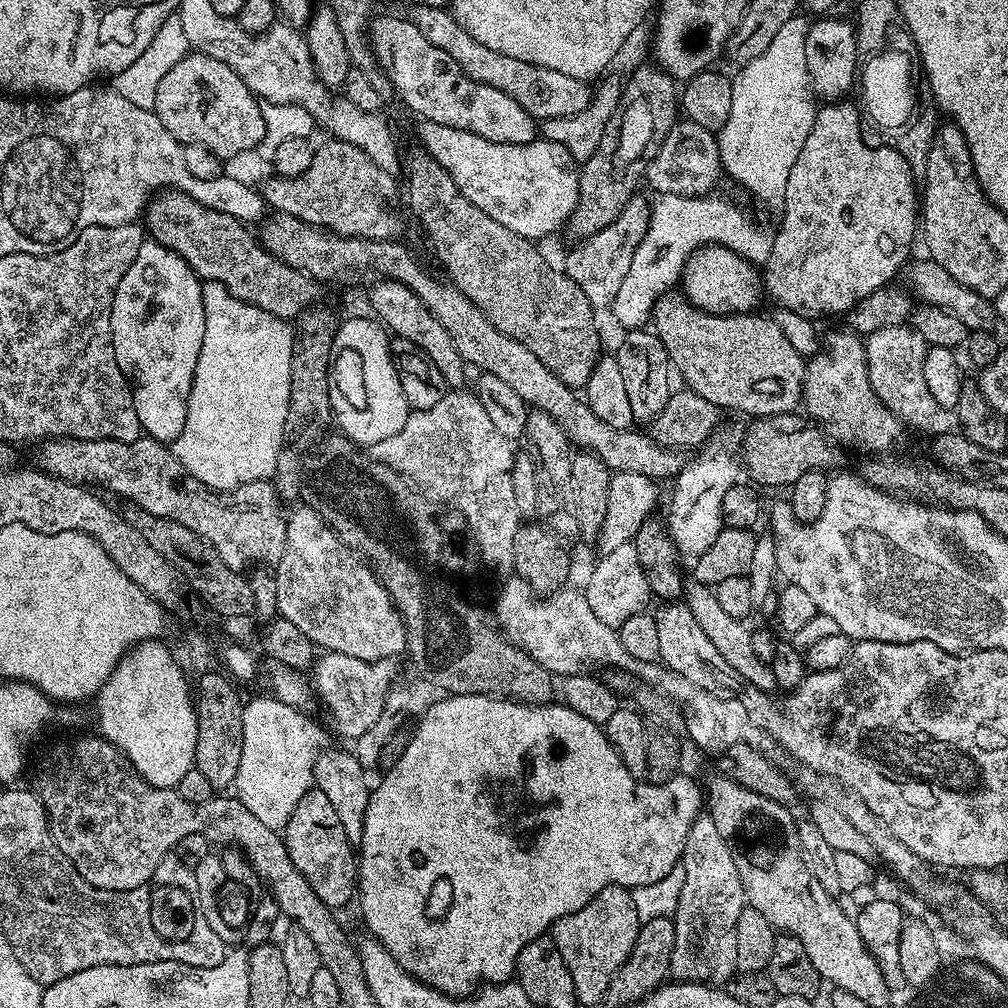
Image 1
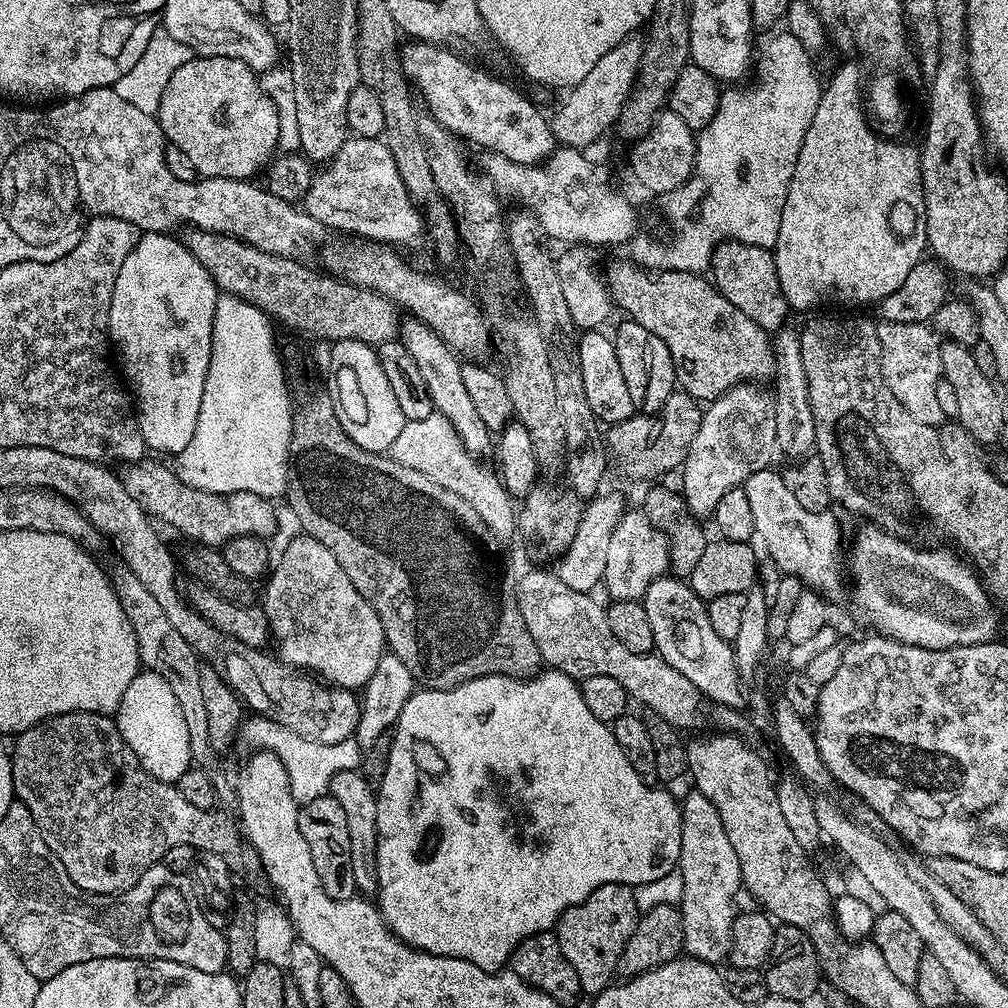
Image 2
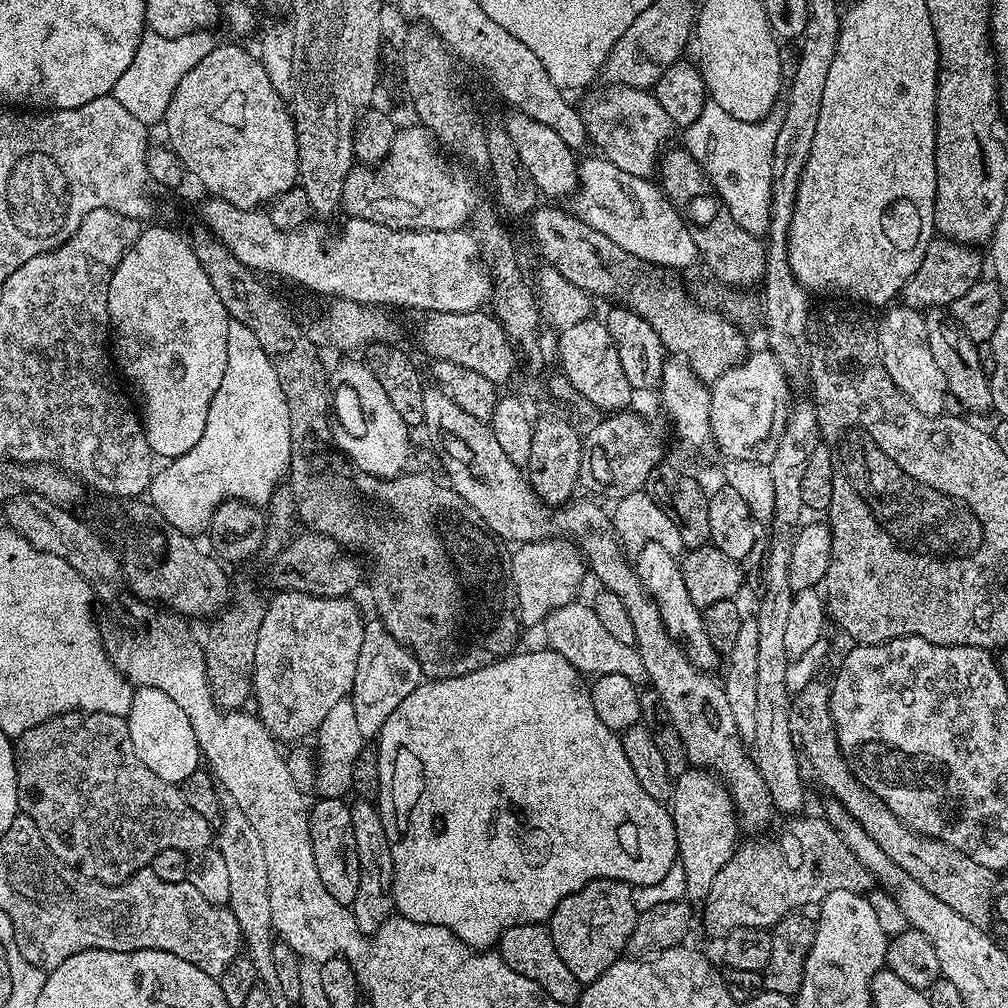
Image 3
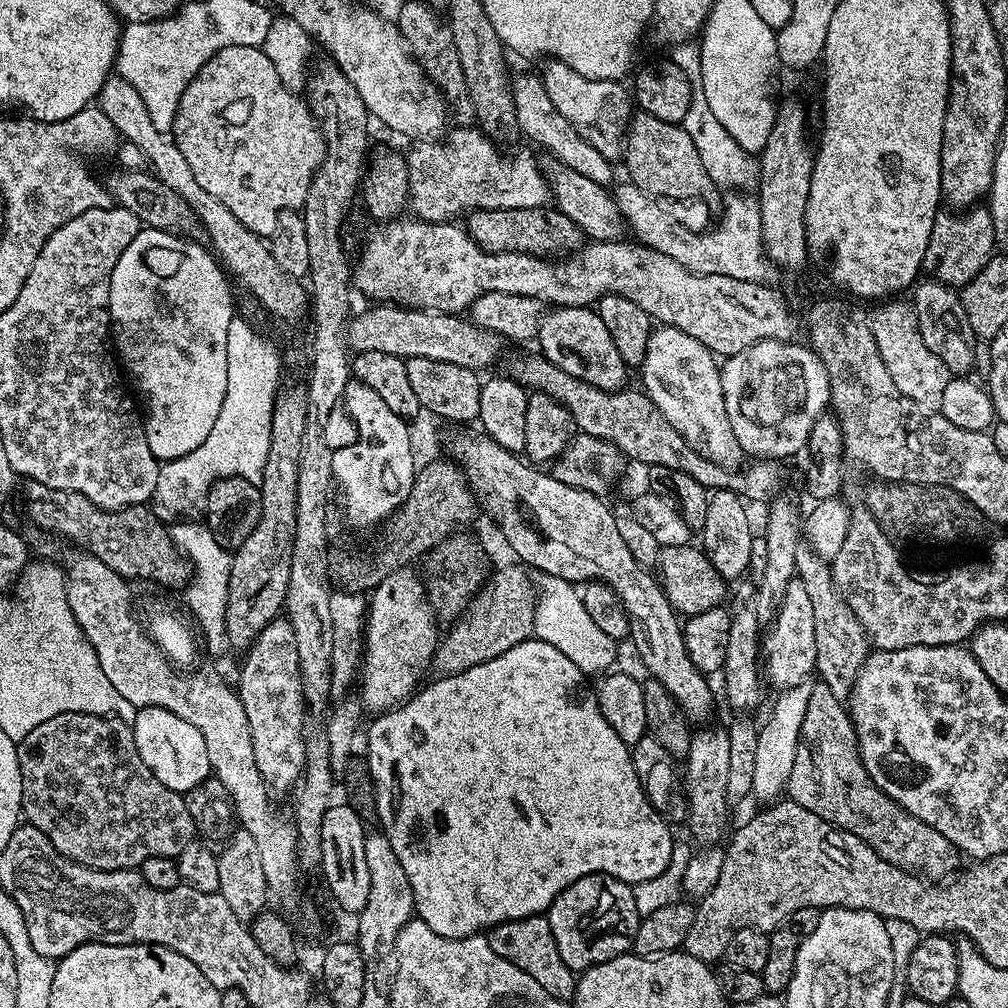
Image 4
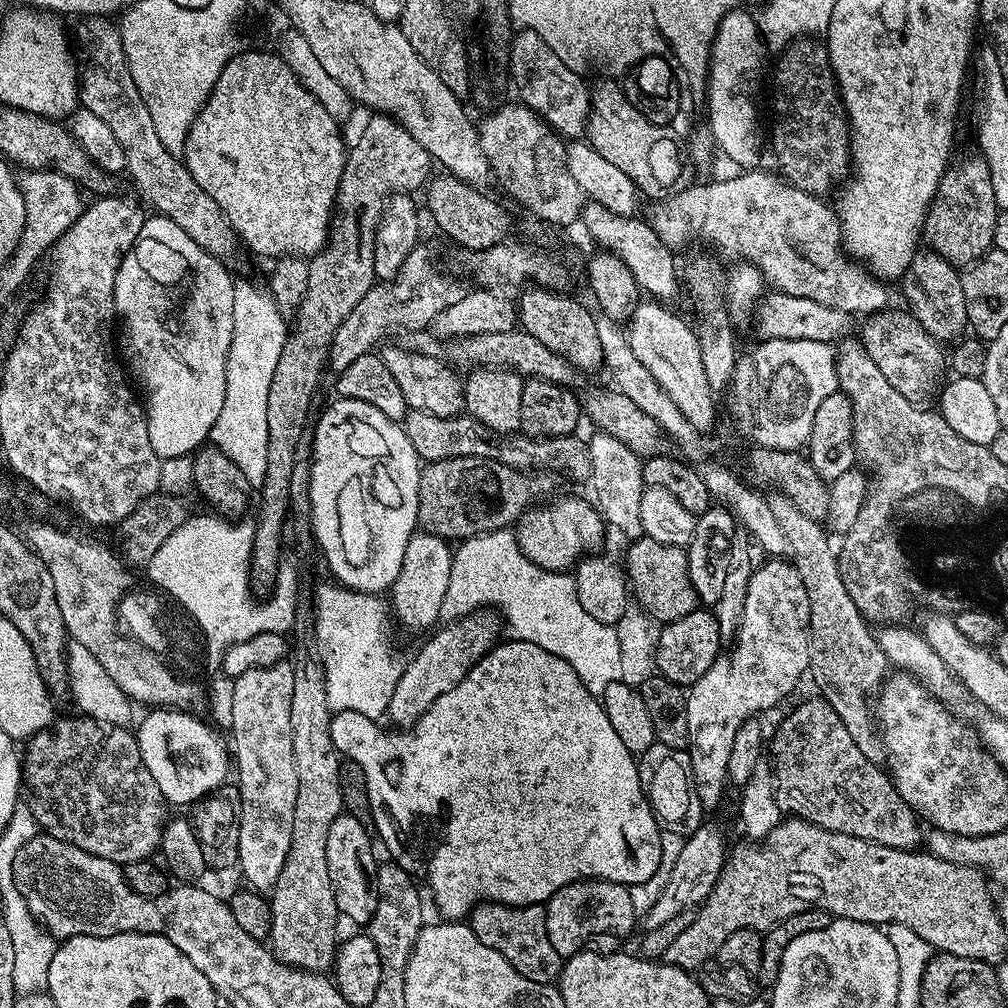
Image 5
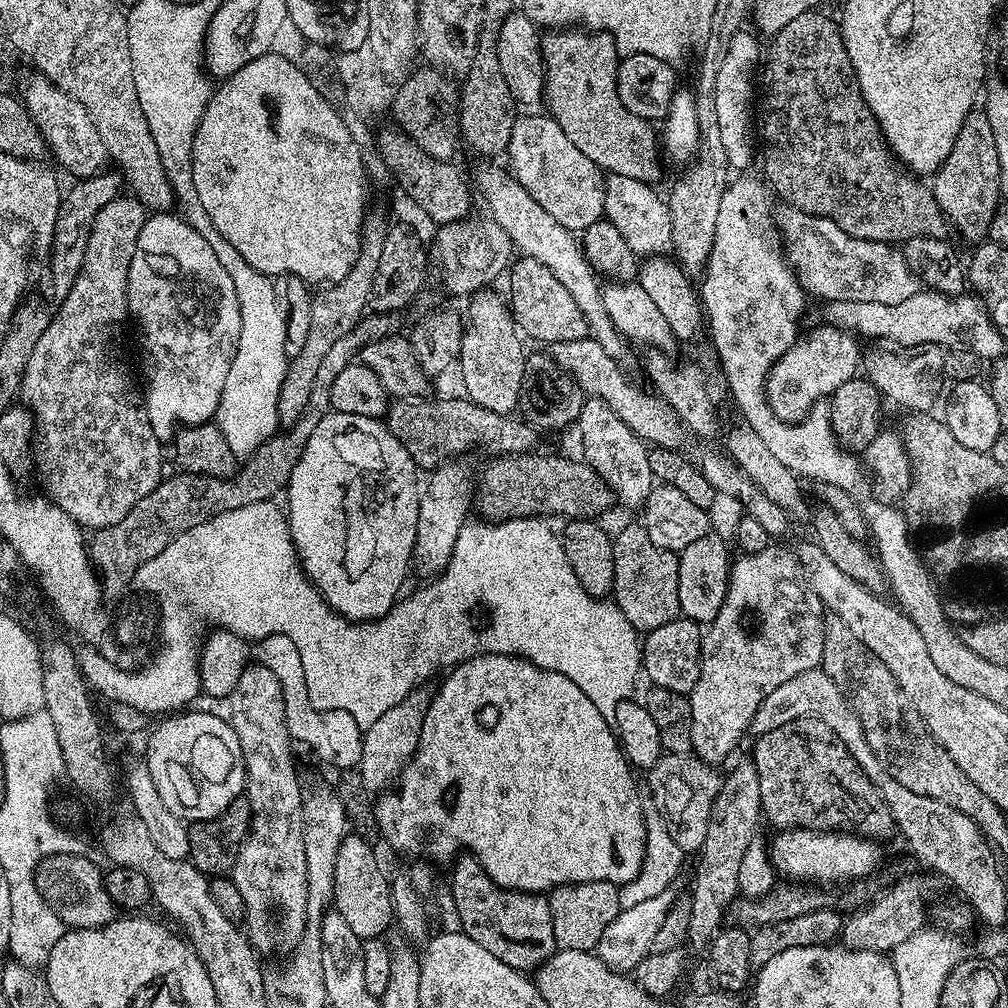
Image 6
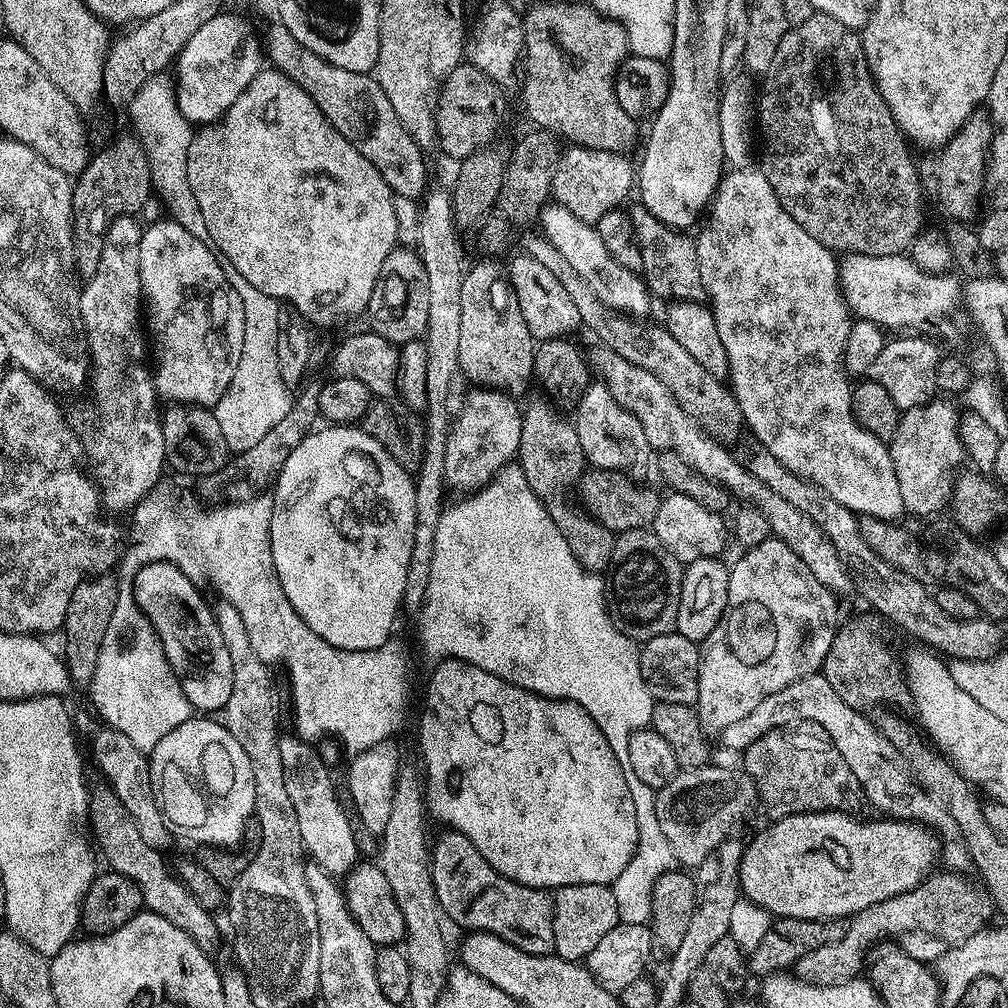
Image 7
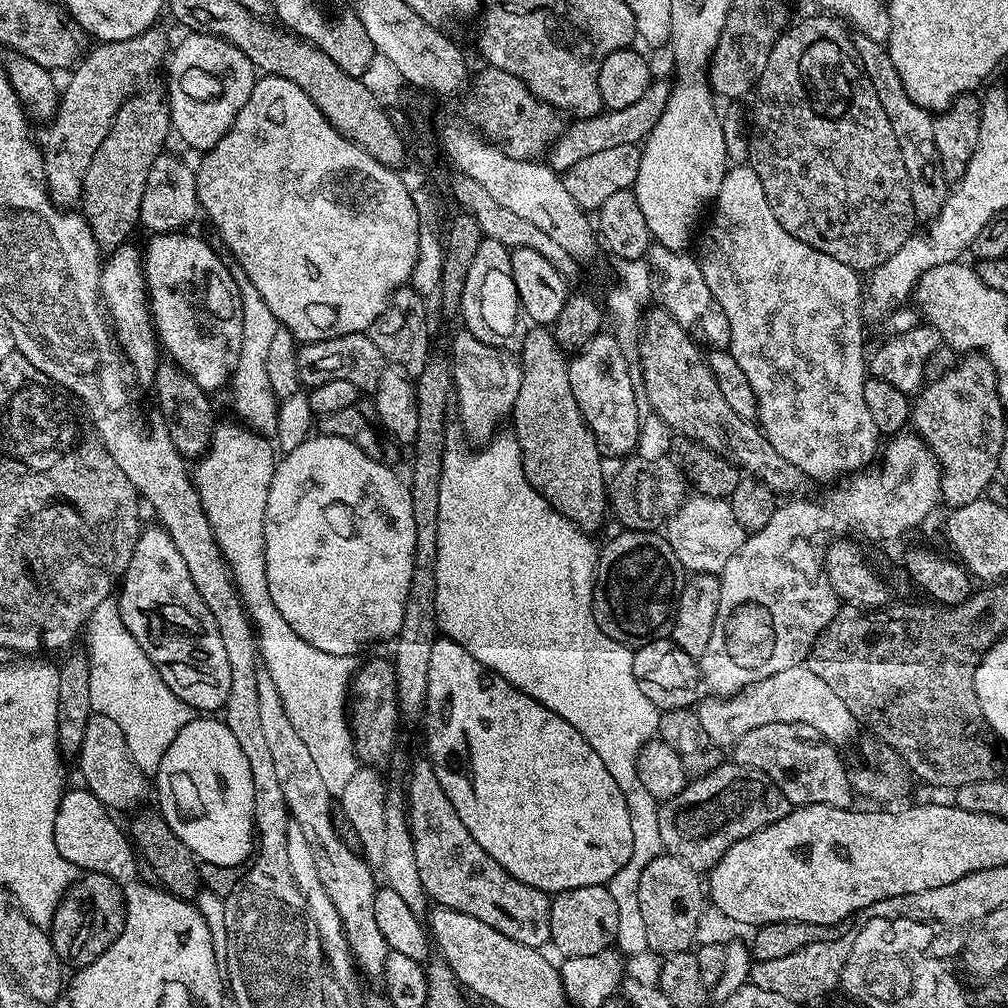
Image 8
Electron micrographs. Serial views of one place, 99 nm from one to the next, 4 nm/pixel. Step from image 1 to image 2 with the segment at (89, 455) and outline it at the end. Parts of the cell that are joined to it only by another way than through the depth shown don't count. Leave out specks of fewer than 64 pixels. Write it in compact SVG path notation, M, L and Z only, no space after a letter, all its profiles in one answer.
M151 458L138 460L123 470L122 479L126 490L130 490L130 498L134 498L134 502L138 502L149 517L157 521L165 520L170 527L189 536L192 542L204 546L223 546L239 536L271 538L276 532L277 505L265 496L249 492L222 496L218 492L207 492L189 481L181 480L169 465L167 468Z

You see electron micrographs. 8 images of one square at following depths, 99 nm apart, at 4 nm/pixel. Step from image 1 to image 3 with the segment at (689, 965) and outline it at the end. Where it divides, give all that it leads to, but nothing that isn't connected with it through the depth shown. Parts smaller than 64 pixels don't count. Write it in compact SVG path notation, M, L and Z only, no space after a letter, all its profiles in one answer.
M690 766L682 775L675 777L670 811L676 827L678 863L686 874L688 896L693 901L703 901L714 886L714 878L718 878L718 872L726 866L726 862L730 862L738 847L738 817L732 795L711 772Z

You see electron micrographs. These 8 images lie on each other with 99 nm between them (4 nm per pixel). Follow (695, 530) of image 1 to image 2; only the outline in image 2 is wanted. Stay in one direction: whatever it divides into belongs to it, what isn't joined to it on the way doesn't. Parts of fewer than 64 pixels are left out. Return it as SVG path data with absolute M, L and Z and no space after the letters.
M752 382L737 384L703 409L704 421L682 465L682 495L697 518L711 517L726 490L741 487L756 471L769 467L772 455L777 455L776 401L756 388Z

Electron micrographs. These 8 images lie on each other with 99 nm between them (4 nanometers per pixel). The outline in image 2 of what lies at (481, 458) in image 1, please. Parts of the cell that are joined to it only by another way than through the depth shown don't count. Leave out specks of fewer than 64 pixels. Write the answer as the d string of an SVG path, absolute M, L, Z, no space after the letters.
M432 411L426 418L410 420L402 426L402 434L394 440L390 449L392 459L402 462L402 466L410 466L426 478L434 478L438 486L446 486L446 490L454 490L458 498L464 498L478 510L482 522L498 538L505 538L517 531L517 509L513 497L504 488L503 481L495 471L492 472L484 464L479 464L477 457L466 450L462 438L454 430L454 426L437 411Z

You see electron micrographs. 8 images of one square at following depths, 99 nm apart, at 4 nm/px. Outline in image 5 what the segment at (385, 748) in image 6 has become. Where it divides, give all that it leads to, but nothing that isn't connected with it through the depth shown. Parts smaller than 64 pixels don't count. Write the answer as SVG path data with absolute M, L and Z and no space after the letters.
M481 610L464 616L460 620L447 623L420 648L420 653L412 661L403 665L398 682L394 686L394 694L390 694L390 702L386 713L397 729L407 730L415 724L416 719L446 690L454 690L458 682L470 671L491 648L495 648L502 636L502 620L495 611Z

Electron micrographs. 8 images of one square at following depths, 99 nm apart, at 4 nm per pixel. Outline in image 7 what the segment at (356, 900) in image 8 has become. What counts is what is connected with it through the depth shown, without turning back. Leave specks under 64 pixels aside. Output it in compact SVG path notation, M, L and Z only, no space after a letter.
M281 735L278 742L278 754L282 757L282 774L286 778L286 794L290 794L290 806L294 806L294 814L298 814L298 830L302 834L304 851L322 870L326 870L333 878L343 878L358 862L358 853L354 834L350 830L348 812L340 804L338 788L332 785L332 776L324 765L324 760L315 752L313 745L301 740L299 735Z

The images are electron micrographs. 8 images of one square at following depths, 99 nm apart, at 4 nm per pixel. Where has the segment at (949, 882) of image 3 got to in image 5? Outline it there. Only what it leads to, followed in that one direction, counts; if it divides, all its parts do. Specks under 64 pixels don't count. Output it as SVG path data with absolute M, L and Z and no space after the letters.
M822 698L804 700L784 721L776 732L776 737L771 737L772 760L770 767L776 777L776 801L781 813L798 820L808 820L811 824L830 830L850 834L854 838L862 838L866 842L874 842L891 848L915 849L921 843L921 821L910 805L900 797L896 785L893 784L891 775L880 764L870 762L854 738L842 726L842 718L834 714L834 710Z

